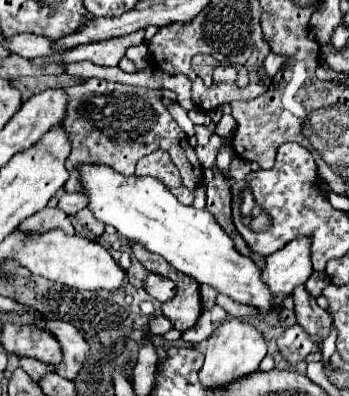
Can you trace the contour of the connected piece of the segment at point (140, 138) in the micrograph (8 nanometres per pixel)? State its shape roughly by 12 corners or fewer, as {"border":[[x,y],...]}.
{"border":[[101,79],[63,87],[79,163],[123,175],[169,151],[187,189],[203,167],[161,91]]}

